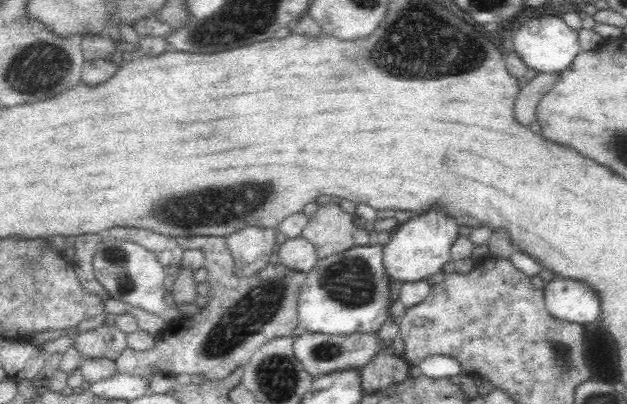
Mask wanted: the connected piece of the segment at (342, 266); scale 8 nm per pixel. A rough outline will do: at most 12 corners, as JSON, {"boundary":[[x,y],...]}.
{"boundary":[[383,247],[319,259],[298,320],[322,334],[377,332],[390,316]]}

